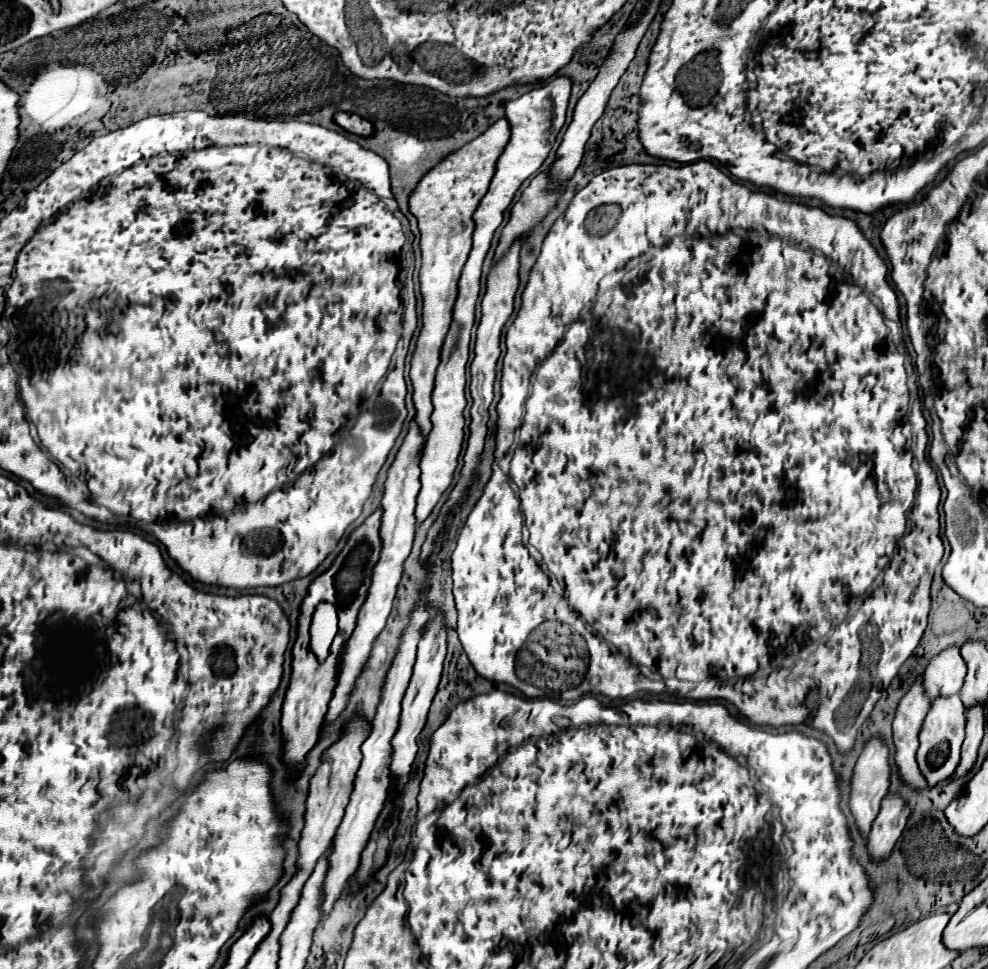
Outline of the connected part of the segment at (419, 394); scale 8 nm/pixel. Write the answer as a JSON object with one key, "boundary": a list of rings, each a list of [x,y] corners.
{"boundary":[[[499,119],[483,135],[443,157],[443,161],[437,163],[435,169],[429,169],[429,173],[421,177],[421,181],[409,195],[409,211],[419,221],[421,251],[423,251],[421,273],[419,273],[421,295],[423,295],[423,327],[417,337],[417,347],[411,359],[411,381],[413,381],[413,403],[417,409],[415,421],[421,425],[425,433],[431,431],[429,417],[433,411],[431,405],[433,379],[439,365],[441,345],[451,325],[451,313],[457,299],[457,281],[471,251],[471,235],[475,229],[473,211],[477,209],[479,201],[489,189],[495,163],[503,153],[509,135],[511,131],[507,119]]]}

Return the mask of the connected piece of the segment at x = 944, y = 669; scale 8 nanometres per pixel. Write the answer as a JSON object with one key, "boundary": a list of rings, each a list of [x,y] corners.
{"boundary":[[[947,647],[929,661],[925,669],[925,691],[931,699],[941,695],[955,695],[965,681],[965,661],[959,647]]]}

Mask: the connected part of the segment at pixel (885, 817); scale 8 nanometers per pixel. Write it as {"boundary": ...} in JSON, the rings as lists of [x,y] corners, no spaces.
{"boundary":[[[889,793],[875,817],[869,831],[869,853],[875,859],[885,859],[893,851],[893,845],[901,837],[911,807],[905,803],[901,793]]]}

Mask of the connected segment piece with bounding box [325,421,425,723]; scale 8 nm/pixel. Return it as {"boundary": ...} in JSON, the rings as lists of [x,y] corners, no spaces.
{"boundary":[[[411,421],[409,433],[403,441],[403,445],[397,451],[397,457],[389,469],[387,481],[385,481],[385,495],[381,501],[381,509],[383,509],[383,517],[381,517],[381,529],[379,529],[379,537],[381,537],[381,555],[377,565],[371,571],[371,585],[367,591],[367,599],[359,609],[359,617],[357,617],[357,627],[353,631],[353,635],[349,637],[349,641],[345,643],[345,651],[341,653],[341,669],[337,671],[337,689],[333,689],[333,697],[329,701],[329,711],[325,715],[325,723],[333,723],[347,707],[349,703],[349,695],[355,689],[355,681],[359,679],[373,641],[379,637],[379,633],[383,631],[391,607],[393,607],[393,599],[397,593],[397,585],[401,581],[401,573],[403,573],[403,563],[411,553],[411,545],[413,545],[413,535],[415,535],[415,499],[417,493],[421,489],[419,483],[419,461],[421,461],[421,453],[423,453],[423,445],[425,445],[425,435],[421,433],[419,425],[415,421]]]}

